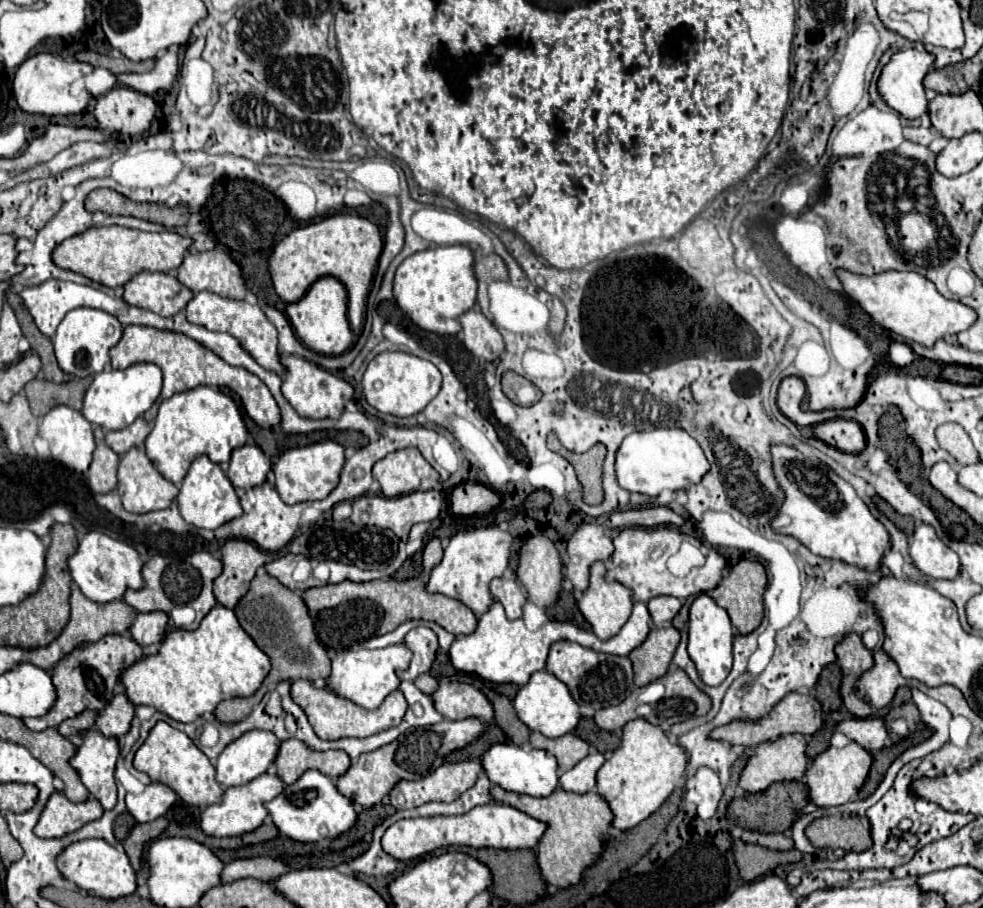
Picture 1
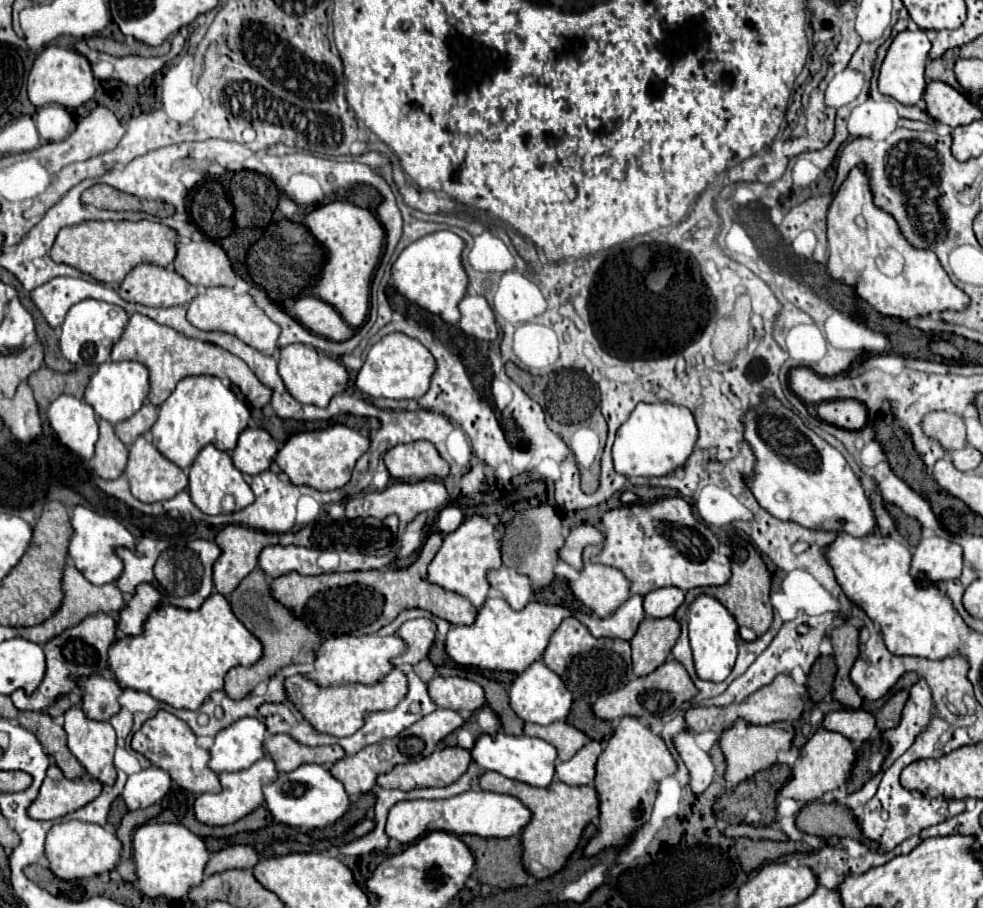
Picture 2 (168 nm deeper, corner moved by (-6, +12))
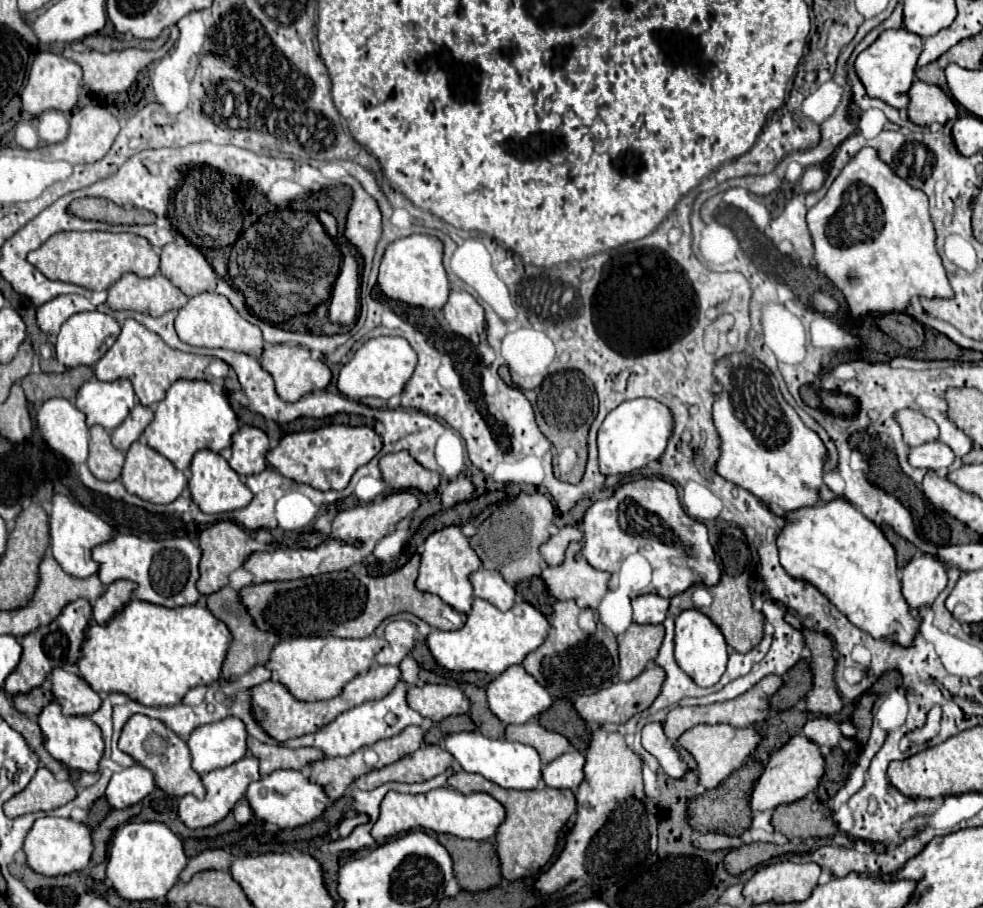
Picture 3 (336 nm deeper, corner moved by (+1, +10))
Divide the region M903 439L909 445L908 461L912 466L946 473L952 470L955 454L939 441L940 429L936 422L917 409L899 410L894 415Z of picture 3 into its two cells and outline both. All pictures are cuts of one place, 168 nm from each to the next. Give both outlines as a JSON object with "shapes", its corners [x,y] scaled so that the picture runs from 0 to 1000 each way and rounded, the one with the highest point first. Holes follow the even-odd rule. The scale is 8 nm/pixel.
{"shapes":[[[[923,449],[915,452],[908,458],[916,469],[920,487],[926,493],[938,491],[943,487],[955,486],[954,468],[947,460],[940,458],[938,453]]],[[[950,486],[926,493],[924,508],[928,513],[962,521],[968,518],[972,500],[959,487]]]]}

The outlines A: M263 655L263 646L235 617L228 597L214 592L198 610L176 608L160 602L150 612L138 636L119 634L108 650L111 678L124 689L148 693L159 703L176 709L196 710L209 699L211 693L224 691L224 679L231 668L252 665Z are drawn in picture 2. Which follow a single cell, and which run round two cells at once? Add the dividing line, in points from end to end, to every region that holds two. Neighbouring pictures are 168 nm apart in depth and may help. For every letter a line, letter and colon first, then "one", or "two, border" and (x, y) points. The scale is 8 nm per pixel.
A: one

